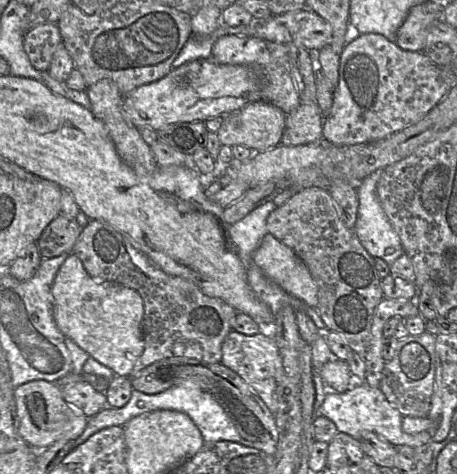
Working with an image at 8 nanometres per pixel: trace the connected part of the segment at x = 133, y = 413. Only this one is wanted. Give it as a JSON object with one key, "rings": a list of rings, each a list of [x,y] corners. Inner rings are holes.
{"rings":[[[183,386],[171,387],[156,394],[146,394],[133,389],[129,401],[123,407],[105,407],[96,415],[88,418],[84,432],[77,439],[75,439],[76,446],[81,445],[91,435],[102,429],[111,426],[124,426],[132,418],[156,410],[174,410],[187,414],[201,432],[204,443],[232,441],[245,446],[254,447],[253,442],[247,441],[240,436],[222,407],[210,394],[200,390],[197,387]]]}

